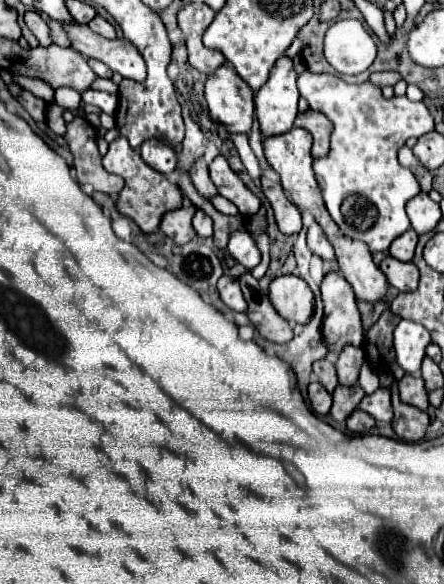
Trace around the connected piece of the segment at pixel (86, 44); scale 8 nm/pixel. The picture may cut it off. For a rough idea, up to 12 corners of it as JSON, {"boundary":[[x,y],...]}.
{"boundary":[[62,23],[78,53],[144,81],[142,55],[126,39],[104,39],[88,25]]}

